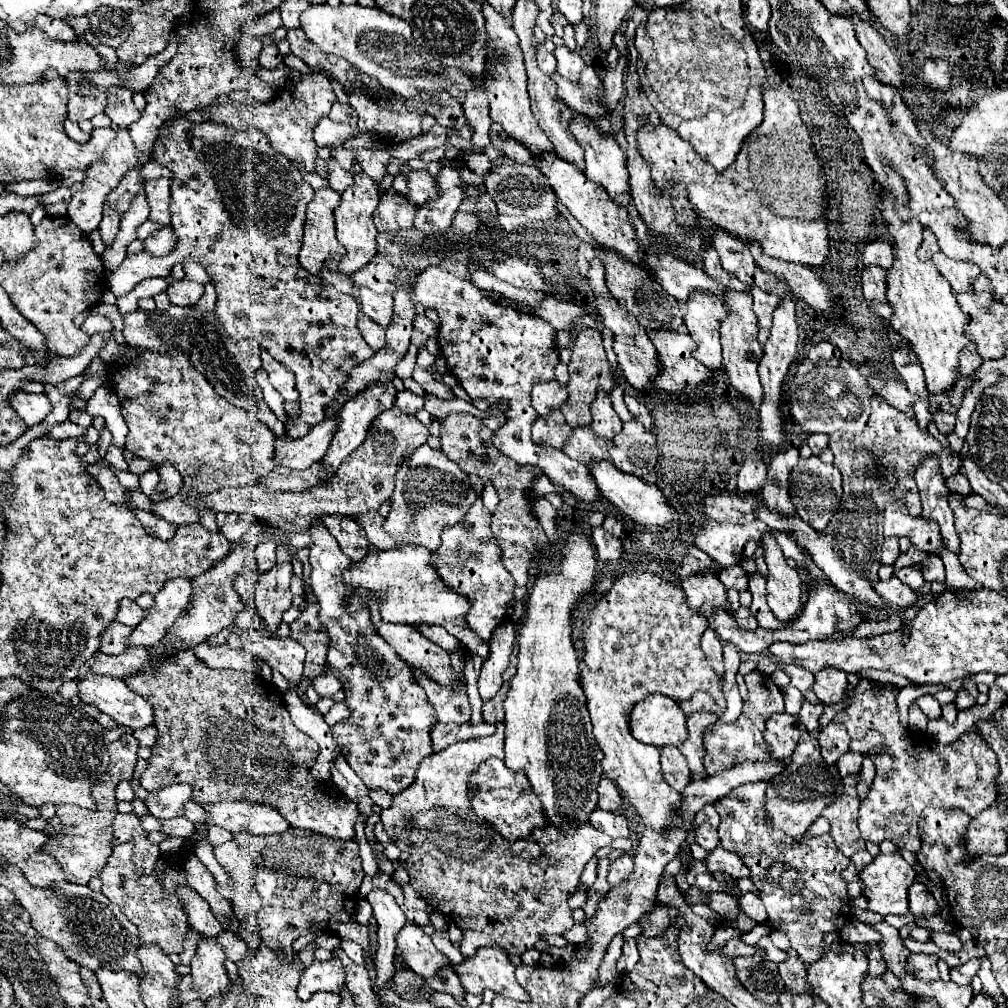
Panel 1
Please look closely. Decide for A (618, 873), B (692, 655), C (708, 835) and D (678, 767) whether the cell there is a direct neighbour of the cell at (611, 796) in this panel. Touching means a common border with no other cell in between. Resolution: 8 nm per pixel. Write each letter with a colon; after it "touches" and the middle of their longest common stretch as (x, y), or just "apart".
A: apart
B: touches (616, 787)
C: apart
D: apart

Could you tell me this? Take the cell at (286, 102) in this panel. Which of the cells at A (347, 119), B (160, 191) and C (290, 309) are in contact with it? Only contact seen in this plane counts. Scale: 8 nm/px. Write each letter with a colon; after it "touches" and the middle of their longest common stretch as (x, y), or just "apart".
A: touches (318, 121)
B: apart
C: touches (249, 129)

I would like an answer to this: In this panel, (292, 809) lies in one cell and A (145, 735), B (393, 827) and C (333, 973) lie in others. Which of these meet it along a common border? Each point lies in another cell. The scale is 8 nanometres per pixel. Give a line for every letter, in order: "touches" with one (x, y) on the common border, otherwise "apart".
A: touches (156, 734)
B: apart
C: apart

